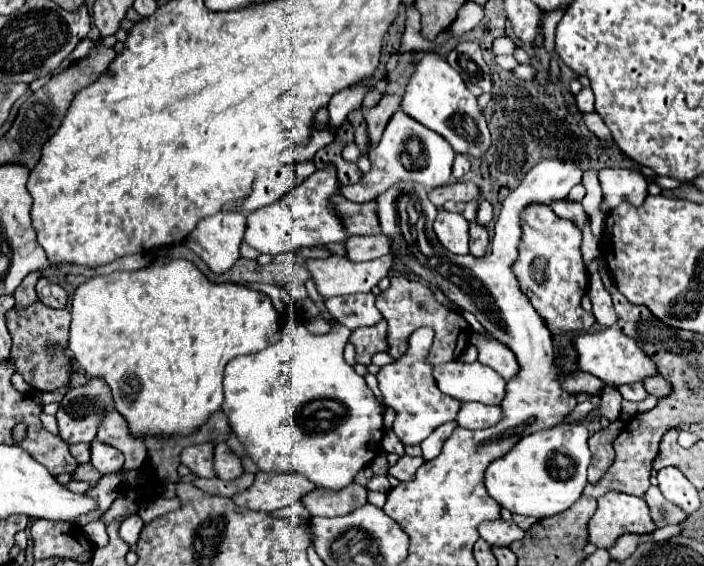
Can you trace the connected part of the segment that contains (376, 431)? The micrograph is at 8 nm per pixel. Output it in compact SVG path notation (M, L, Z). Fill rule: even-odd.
M336 323L326 335L312 335L306 329L284 329L284 335L282 335L282 339L278 343L270 345L268 349L264 349L260 353L236 357L236 359L232 359L226 365L226 373L224 373L224 405L222 405L222 411L228 415L228 421L232 421L232 429L236 433L236 437L244 443L244 447L248 449L248 455L260 467L260 471L276 471L276 473L294 471L294 473L302 473L312 483L316 483L316 487L324 487L324 489L336 491L336 489L342 489L344 485L350 485L352 479L354 479L354 475L380 453L380 441L384 437L382 407L376 401L374 393L368 389L366 381L360 375L356 375L354 367L350 367L344 361L344 357L342 357L344 345L348 343L348 337L350 337L348 329L344 325L340 325L340 323Z

